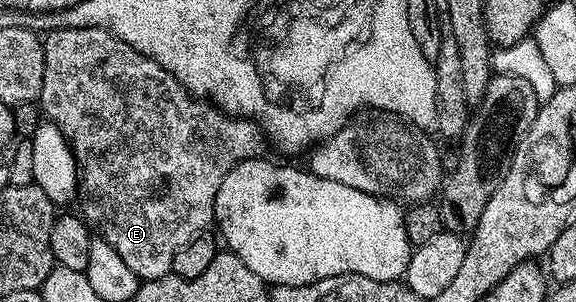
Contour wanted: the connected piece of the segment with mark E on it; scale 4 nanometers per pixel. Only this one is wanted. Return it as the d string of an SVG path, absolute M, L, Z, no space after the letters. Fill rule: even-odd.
M76 27L75 29L59 29L58 31L50 31L44 36L43 42L45 48L43 49L43 89L41 90L41 97L39 106L45 110L44 118L50 123L54 123L59 130L69 140L73 155L77 159L77 166L79 168L79 183L83 188L83 195L85 191L85 211L83 210L84 218L87 220L90 228L95 229L96 234L104 239L106 243L111 245L111 249L115 249L115 253L119 253L119 257L123 257L123 265L127 265L127 269L131 269L131 273L137 275L138 280L144 281L146 279L158 279L164 275L170 274L173 269L173 262L175 261L175 253L179 253L179 249L183 249L183 245L187 245L191 240L196 239L198 235L206 230L205 226L214 222L213 206L215 205L215 193L219 193L219 185L223 185L223 177L227 177L227 173L231 173L231 169L235 165L239 165L245 159L255 159L262 154L261 151L267 144L267 135L260 123L254 121L249 117L242 117L240 115L228 115L226 111L222 111L220 107L196 96L189 92L187 88L180 83L174 75L167 69L163 69L163 65L159 65L159 61L151 61L151 57L147 57L143 53L139 53L135 49L131 49L131 45L127 45L127 41L123 41L119 37L115 37L111 32L105 30L104 27Z

